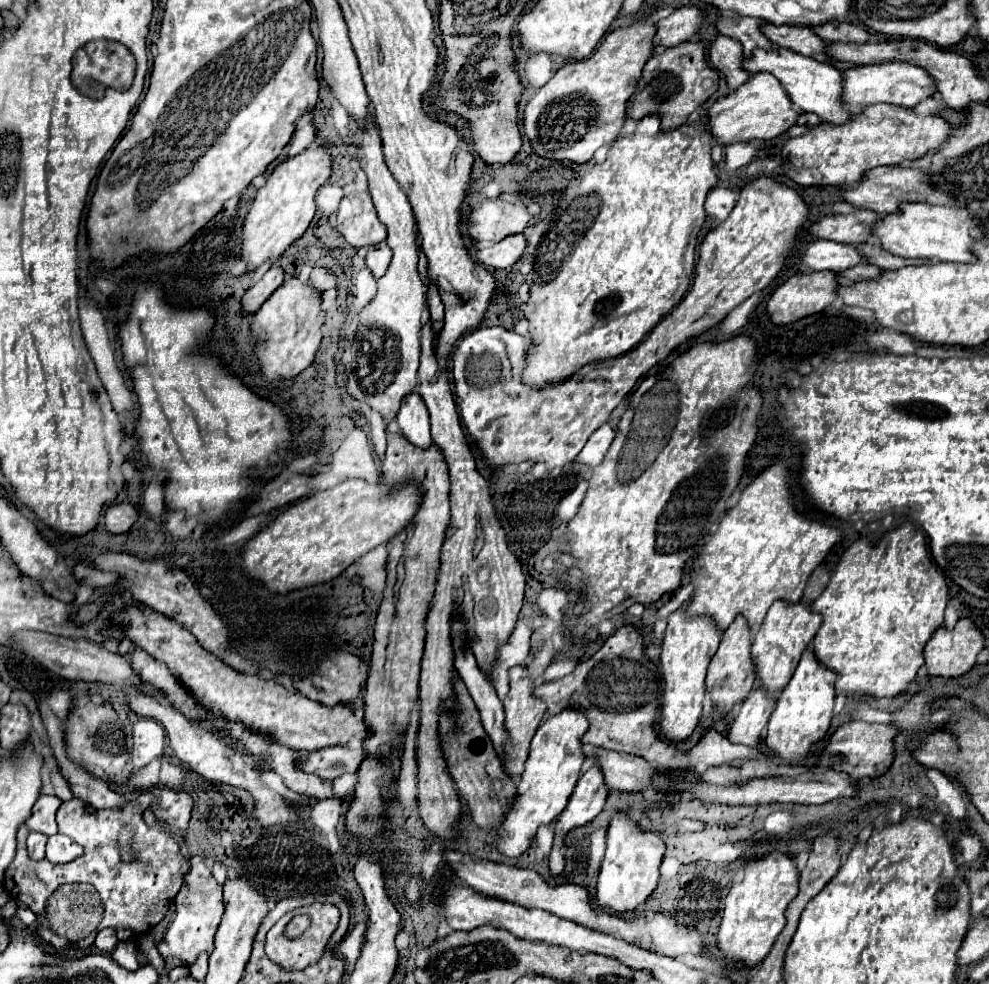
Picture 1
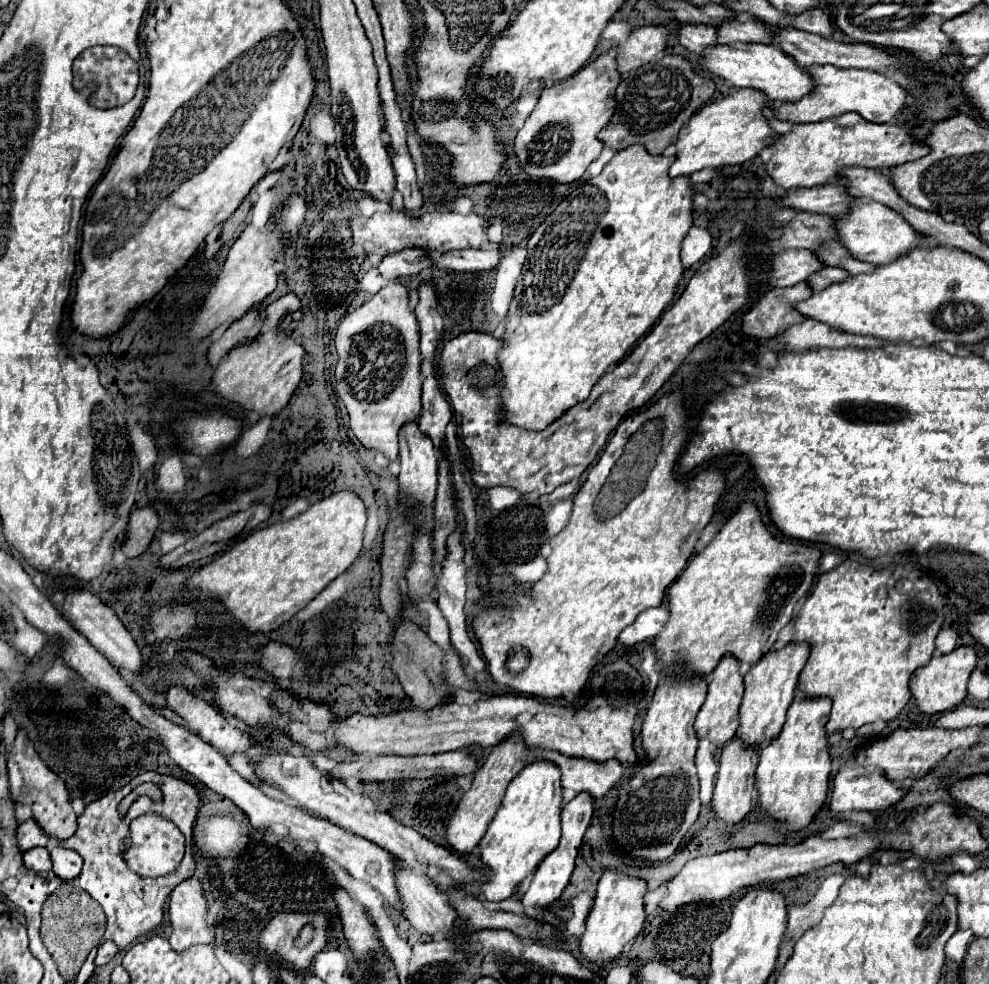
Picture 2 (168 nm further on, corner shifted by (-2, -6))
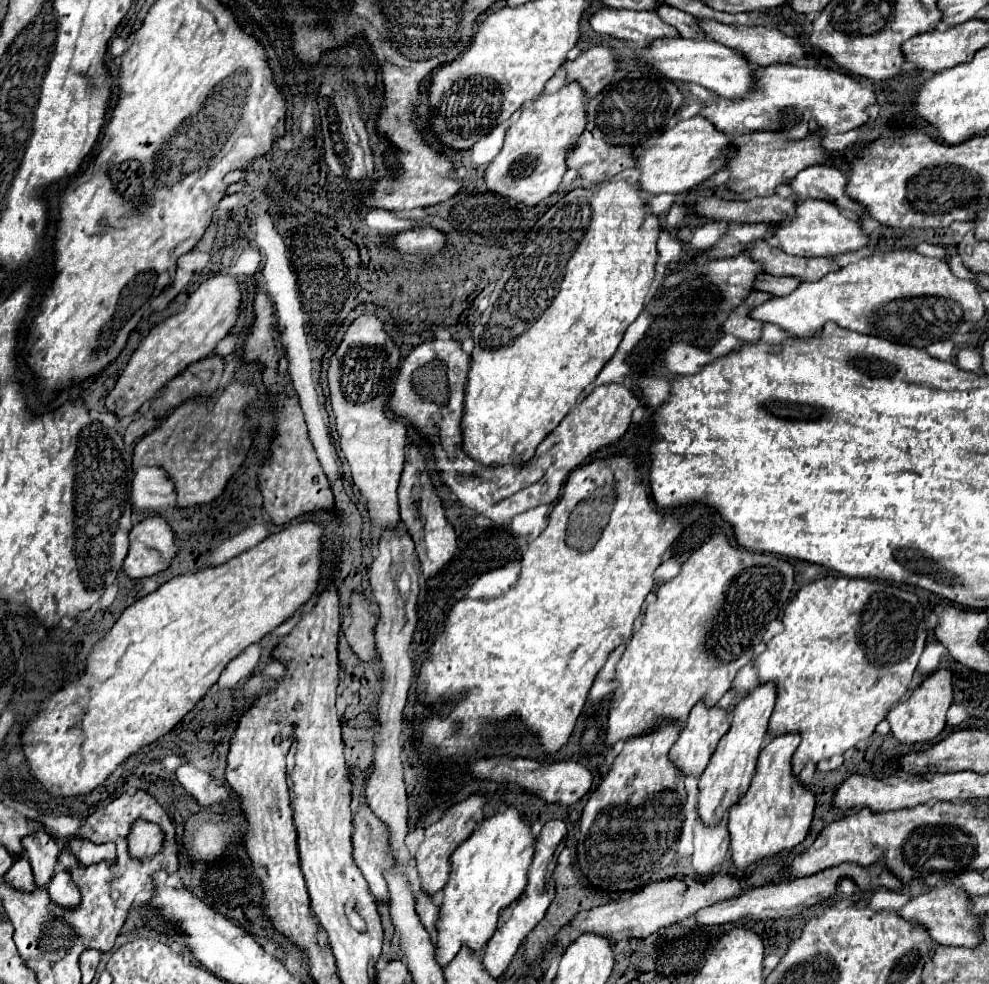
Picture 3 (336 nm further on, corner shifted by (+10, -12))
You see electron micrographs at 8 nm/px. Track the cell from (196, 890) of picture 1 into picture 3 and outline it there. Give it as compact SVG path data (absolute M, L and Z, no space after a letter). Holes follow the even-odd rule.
M136 819L128 833L128 853L132 859L142 861L160 853L164 845L164 831L160 825L146 819Z

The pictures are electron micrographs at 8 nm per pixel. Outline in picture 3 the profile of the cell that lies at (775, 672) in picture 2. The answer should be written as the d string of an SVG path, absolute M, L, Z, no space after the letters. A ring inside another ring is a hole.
M770 681L756 685L736 705L732 727L720 739L720 743L718 743L708 767L702 773L702 779L700 779L700 795L698 795L696 807L698 807L700 819L706 825L718 823L724 817L724 813L730 809L730 805L734 805L738 801L740 793L744 793L744 789L748 789L748 785L756 773L758 755L760 755L762 745L766 741L768 721L770 721L770 715L774 711L774 705L776 705L776 685Z

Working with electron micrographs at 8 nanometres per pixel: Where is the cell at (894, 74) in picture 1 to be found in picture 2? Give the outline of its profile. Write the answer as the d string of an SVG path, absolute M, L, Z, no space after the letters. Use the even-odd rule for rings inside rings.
M824 65L824 67L812 67L808 69L808 73L814 81L814 87L804 99L798 99L796 103L768 103L770 111L774 113L774 119L788 123L814 123L854 111L866 121L888 123L904 107L906 91L898 83L882 77L876 71L836 69L832 65Z

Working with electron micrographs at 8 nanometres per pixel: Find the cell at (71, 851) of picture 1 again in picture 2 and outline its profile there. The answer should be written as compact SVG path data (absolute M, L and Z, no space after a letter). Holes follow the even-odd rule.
M52 847L52 863L54 873L64 881L76 879L82 869L82 857L76 851L64 847Z

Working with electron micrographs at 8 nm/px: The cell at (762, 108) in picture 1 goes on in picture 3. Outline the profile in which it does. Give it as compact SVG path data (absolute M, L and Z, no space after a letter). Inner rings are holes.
M696 115L684 121L678 121L672 129L666 129L658 137L650 137L646 143L638 145L634 155L638 157L638 167L642 175L638 179L642 191L648 193L684 193L696 187L698 183L712 177L716 171L734 157L736 149L732 139L718 131L706 117Z

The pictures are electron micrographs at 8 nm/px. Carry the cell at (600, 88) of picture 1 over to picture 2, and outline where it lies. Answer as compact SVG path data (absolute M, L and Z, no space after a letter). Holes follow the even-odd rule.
M608 53L584 65L576 75L544 89L534 111L514 139L514 153L524 173L532 179L552 179L556 183L580 179L604 149L596 135L608 125L608 119L616 109L614 91L618 83L616 59Z

